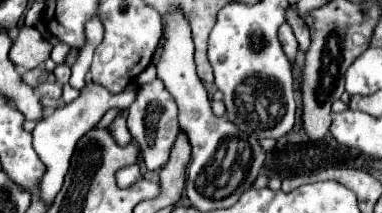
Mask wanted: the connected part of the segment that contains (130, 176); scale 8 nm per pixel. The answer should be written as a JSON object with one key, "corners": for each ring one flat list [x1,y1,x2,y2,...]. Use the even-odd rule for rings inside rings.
{"corners":[[129,165,129,167,123,167,117,171,117,185,121,185,121,187,129,187,137,179,141,179,137,165]]}

